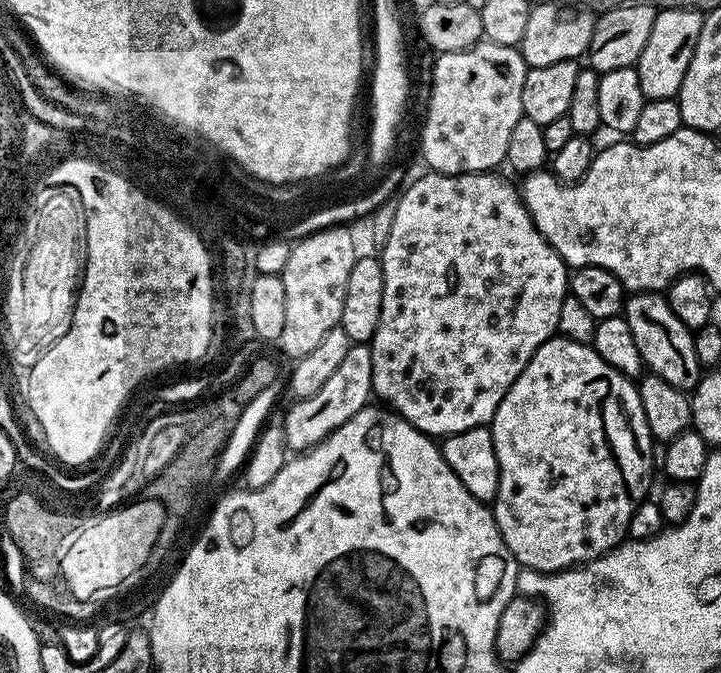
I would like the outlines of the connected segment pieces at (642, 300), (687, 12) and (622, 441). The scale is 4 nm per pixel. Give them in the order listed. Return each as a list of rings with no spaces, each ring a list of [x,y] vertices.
[[[637,292],[625,299],[622,315],[630,326],[630,334],[634,334],[634,346],[638,346],[638,354],[644,359],[648,372],[662,378],[662,382],[670,382],[670,386],[675,388],[695,388],[702,375],[702,365],[698,362],[698,354],[694,354],[694,332],[678,322],[678,317],[674,315],[674,310],[670,310],[667,299],[658,292]]]
[[[660,8],[650,29],[650,38],[638,58],[635,70],[642,86],[645,101],[670,100],[679,97],[682,78],[694,58],[694,46],[698,46],[698,34],[702,34],[705,13],[695,12],[692,8]]]
[[[563,338],[547,340],[533,354],[528,365],[522,370],[522,374],[518,374],[518,378],[502,398],[490,427],[492,441],[494,442],[494,454],[498,458],[498,470],[500,471],[498,494],[494,501],[494,515],[498,530],[506,542],[510,554],[516,559],[517,565],[533,568],[535,572],[545,574],[562,572],[566,568],[583,566],[589,560],[596,560],[599,556],[605,556],[610,549],[615,548],[628,536],[630,514],[634,514],[636,505],[649,495],[648,487],[652,484],[654,469],[652,459],[648,457],[653,441],[652,431],[646,422],[646,414],[642,410],[639,387],[629,377],[611,368],[599,356],[591,343],[579,344]]]

